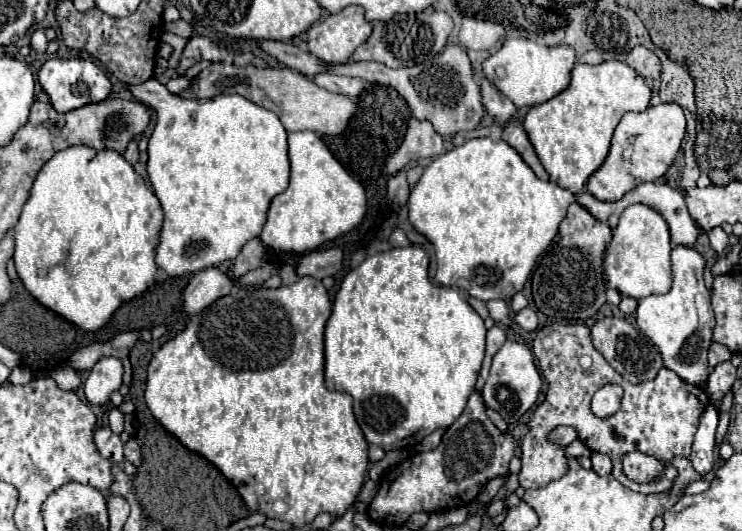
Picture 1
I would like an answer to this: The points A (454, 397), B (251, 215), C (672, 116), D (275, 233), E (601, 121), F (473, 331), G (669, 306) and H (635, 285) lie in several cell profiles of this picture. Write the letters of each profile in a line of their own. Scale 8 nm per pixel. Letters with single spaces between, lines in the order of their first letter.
A F
B
C
D
E
G
H

